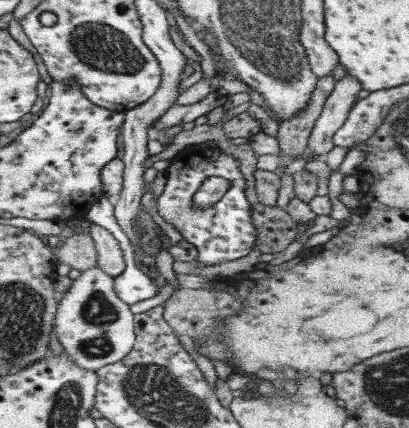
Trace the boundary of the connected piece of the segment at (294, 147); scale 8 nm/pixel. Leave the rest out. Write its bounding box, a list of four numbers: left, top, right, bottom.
[275,75,337,167]

